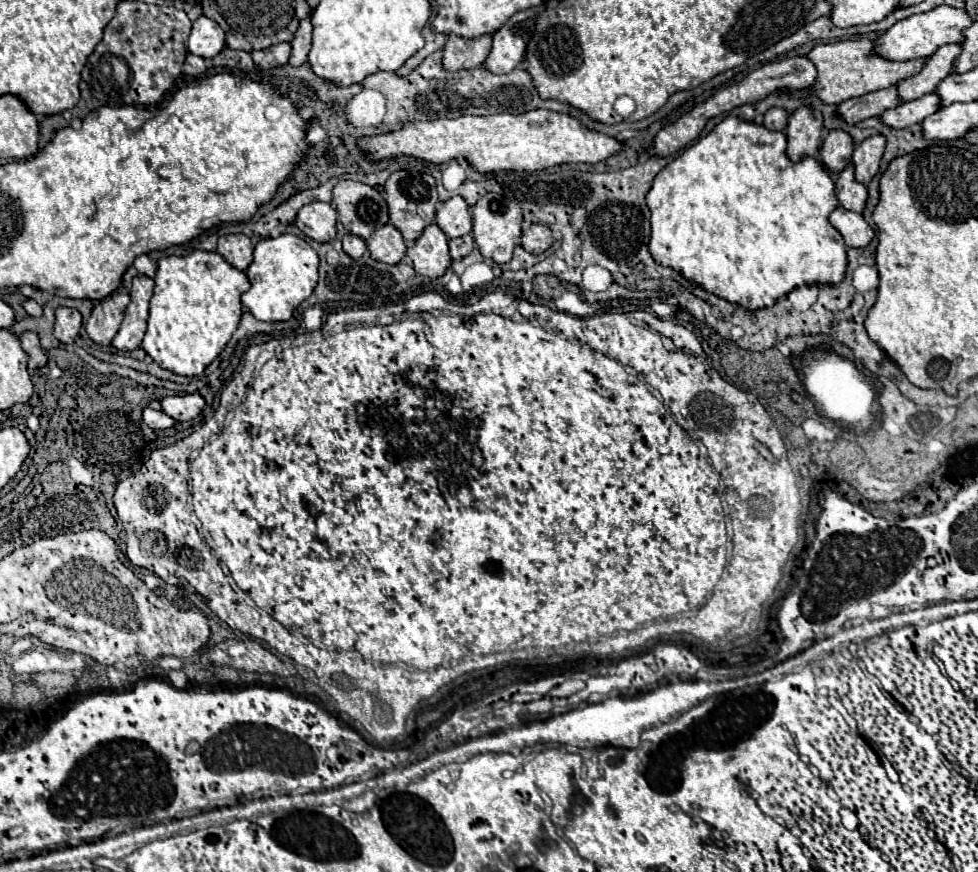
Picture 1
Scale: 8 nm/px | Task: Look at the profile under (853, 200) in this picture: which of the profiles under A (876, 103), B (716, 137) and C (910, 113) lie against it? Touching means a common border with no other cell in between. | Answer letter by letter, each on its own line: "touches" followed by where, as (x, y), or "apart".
A: apart
B: touches (835, 192)
C: apart

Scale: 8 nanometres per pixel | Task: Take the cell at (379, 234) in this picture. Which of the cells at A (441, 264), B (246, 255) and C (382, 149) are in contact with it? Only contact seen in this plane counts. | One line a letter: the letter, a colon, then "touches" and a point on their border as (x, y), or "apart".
A: touches (405, 250)
B: apart
C: apart

